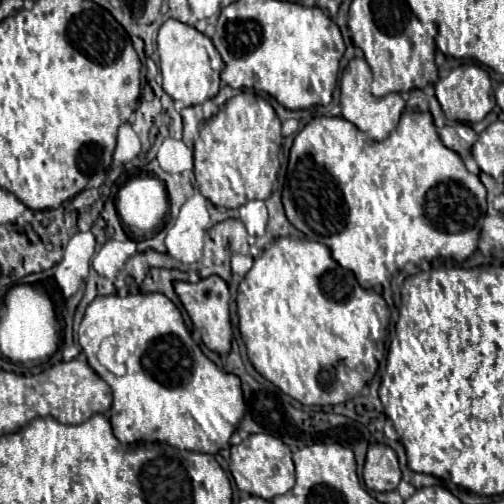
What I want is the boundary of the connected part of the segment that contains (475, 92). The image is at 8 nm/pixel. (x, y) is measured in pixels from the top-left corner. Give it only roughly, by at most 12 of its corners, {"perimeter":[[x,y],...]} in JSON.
{"perimeter":[[462,64],[440,78],[448,120],[474,124],[496,106],[490,76]]}

